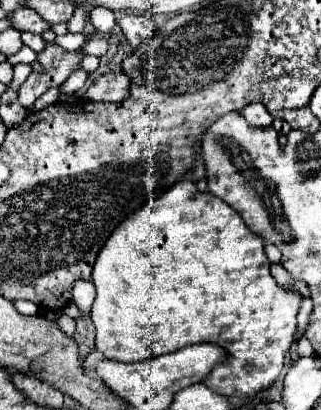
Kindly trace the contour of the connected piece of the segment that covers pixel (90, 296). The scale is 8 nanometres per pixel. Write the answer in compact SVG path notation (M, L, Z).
M77 280L73 286L73 304L79 308L79 318L85 318L95 300L95 286L85 280Z

